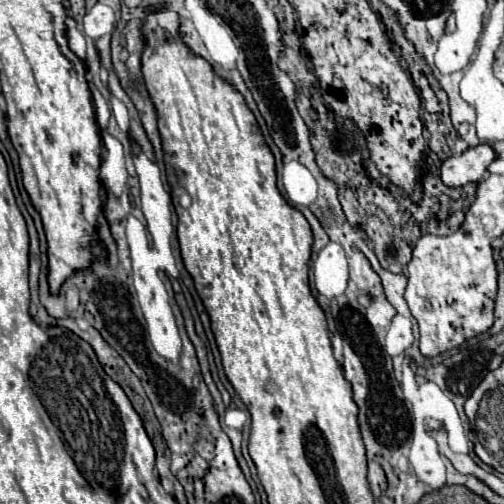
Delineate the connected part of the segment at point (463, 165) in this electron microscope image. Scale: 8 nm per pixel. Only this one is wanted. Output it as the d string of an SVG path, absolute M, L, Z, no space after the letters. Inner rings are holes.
M478 144L462 154L454 154L440 166L440 178L450 188L460 188L470 182L480 182L486 176L486 168L496 158L488 144Z

